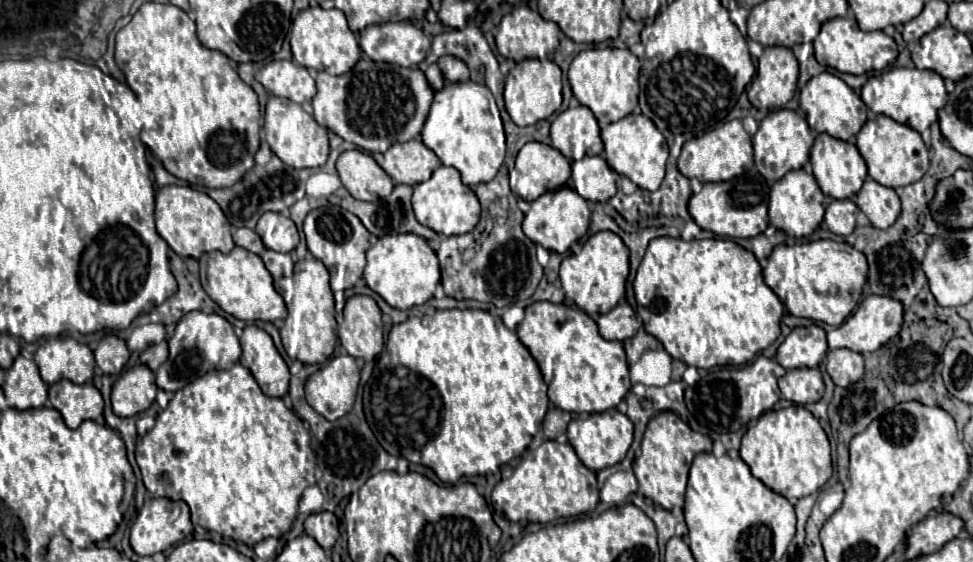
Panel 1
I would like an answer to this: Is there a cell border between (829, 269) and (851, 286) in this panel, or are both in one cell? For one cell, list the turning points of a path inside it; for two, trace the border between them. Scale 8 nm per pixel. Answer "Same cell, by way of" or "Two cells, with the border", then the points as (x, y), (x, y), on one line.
Same cell, by way of (840, 279)

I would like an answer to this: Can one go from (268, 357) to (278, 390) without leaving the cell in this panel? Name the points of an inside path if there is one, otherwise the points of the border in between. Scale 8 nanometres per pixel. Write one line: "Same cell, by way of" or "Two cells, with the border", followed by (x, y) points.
Same cell, by way of (276, 375), (285, 378)

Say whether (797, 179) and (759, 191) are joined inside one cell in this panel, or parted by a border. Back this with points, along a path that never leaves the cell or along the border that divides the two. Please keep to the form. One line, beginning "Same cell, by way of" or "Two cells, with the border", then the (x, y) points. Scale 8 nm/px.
Two cells, with the border (770, 224), (770, 218), (768, 217), (768, 201), (771, 184)

